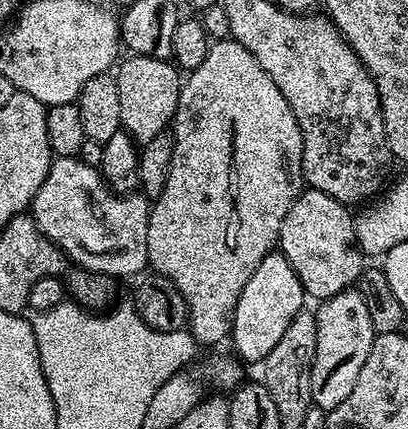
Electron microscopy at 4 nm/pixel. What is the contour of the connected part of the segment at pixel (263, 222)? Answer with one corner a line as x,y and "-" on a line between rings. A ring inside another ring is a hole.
219,40
212,45
211,51
205,56
201,68
190,71
185,81
179,88
177,100
177,112
173,123
175,147
173,148
173,164
169,168
169,180
165,180
165,188
161,196
154,199
149,216
149,228
147,229
147,260
150,269
156,275
163,275
177,286
187,305
187,322
189,331
195,341
204,346
211,346
228,337
231,333
231,325
235,319
237,300
245,289
245,284
257,272
257,264
265,260
267,254
276,249
281,224
285,220
285,212
293,204
298,194
303,193
305,183
303,181
303,141
301,140
301,128
297,124
297,116
293,116
293,108
289,108
289,100
281,96
281,88
269,80
269,72
257,64
257,60
245,49
241,43
234,40

